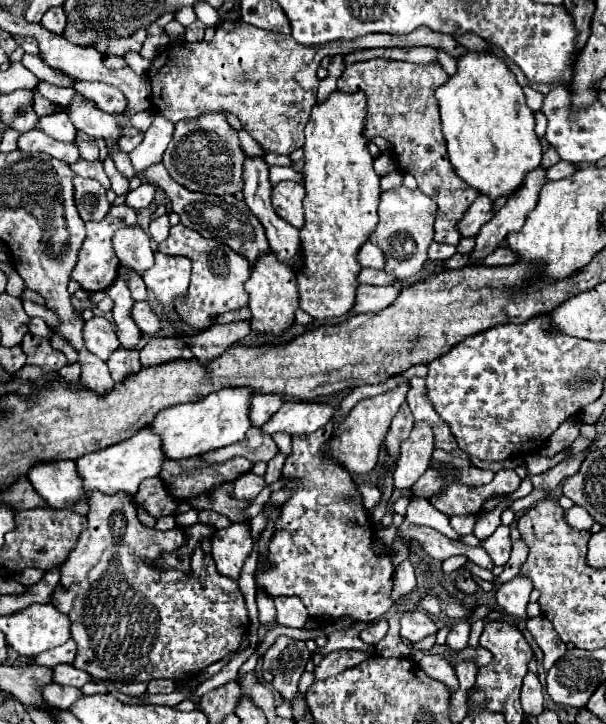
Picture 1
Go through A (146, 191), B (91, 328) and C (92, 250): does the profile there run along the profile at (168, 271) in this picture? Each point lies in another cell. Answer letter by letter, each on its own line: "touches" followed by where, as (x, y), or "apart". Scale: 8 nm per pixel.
A: apart
B: apart
C: apart

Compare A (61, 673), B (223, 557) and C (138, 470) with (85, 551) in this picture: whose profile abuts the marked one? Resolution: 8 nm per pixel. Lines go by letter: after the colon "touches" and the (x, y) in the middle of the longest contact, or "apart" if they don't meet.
A: touches (83, 671)
B: touches (219, 571)
C: touches (112, 494)

